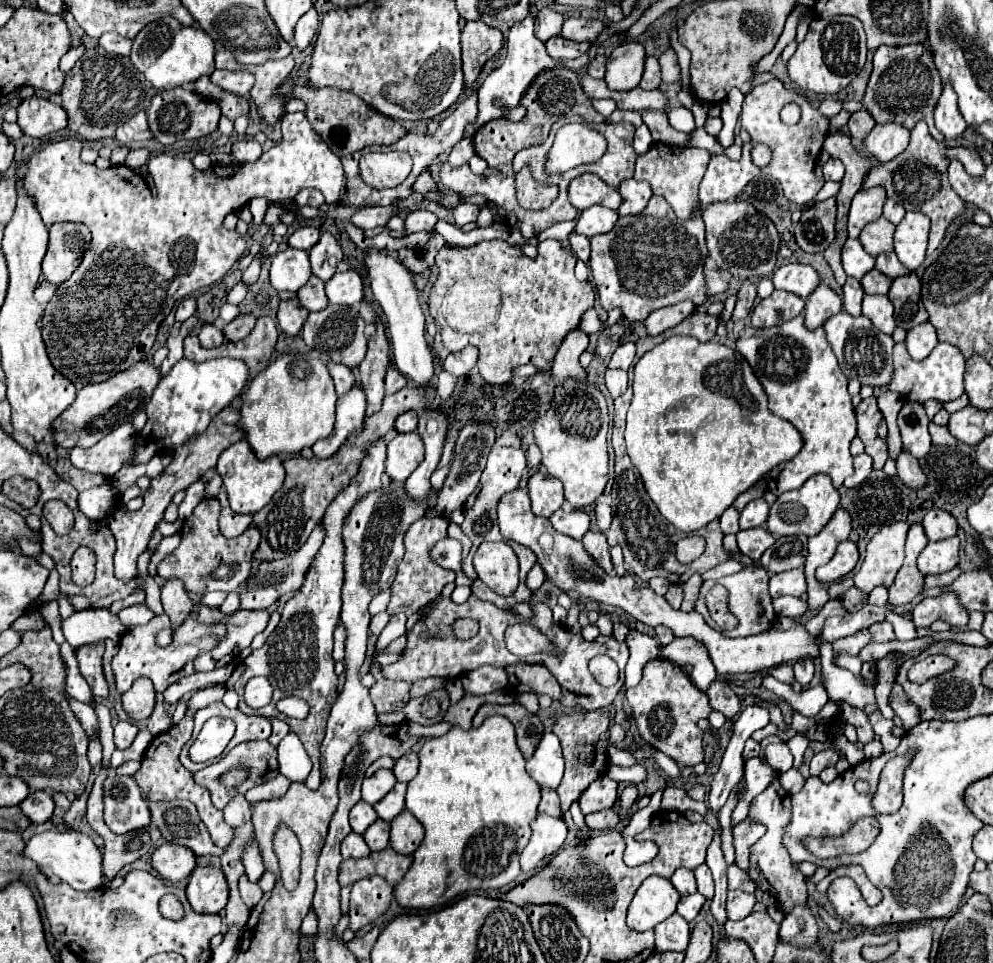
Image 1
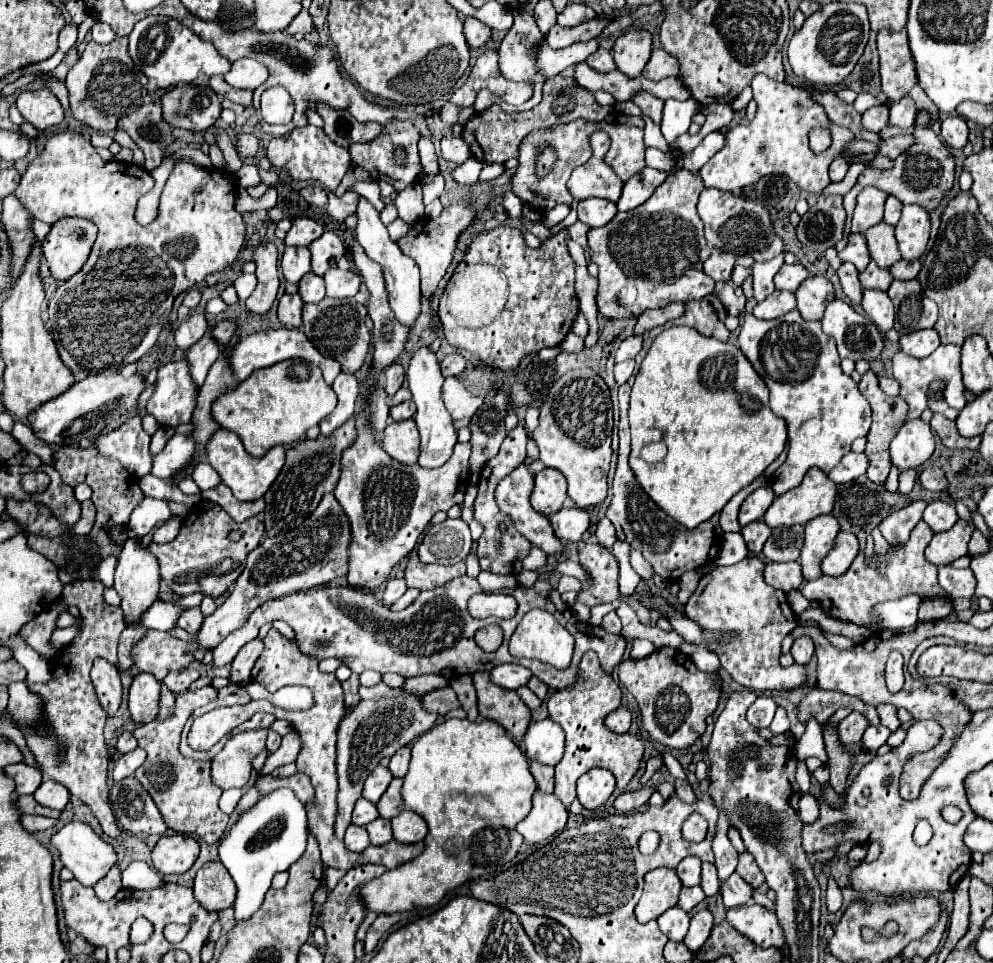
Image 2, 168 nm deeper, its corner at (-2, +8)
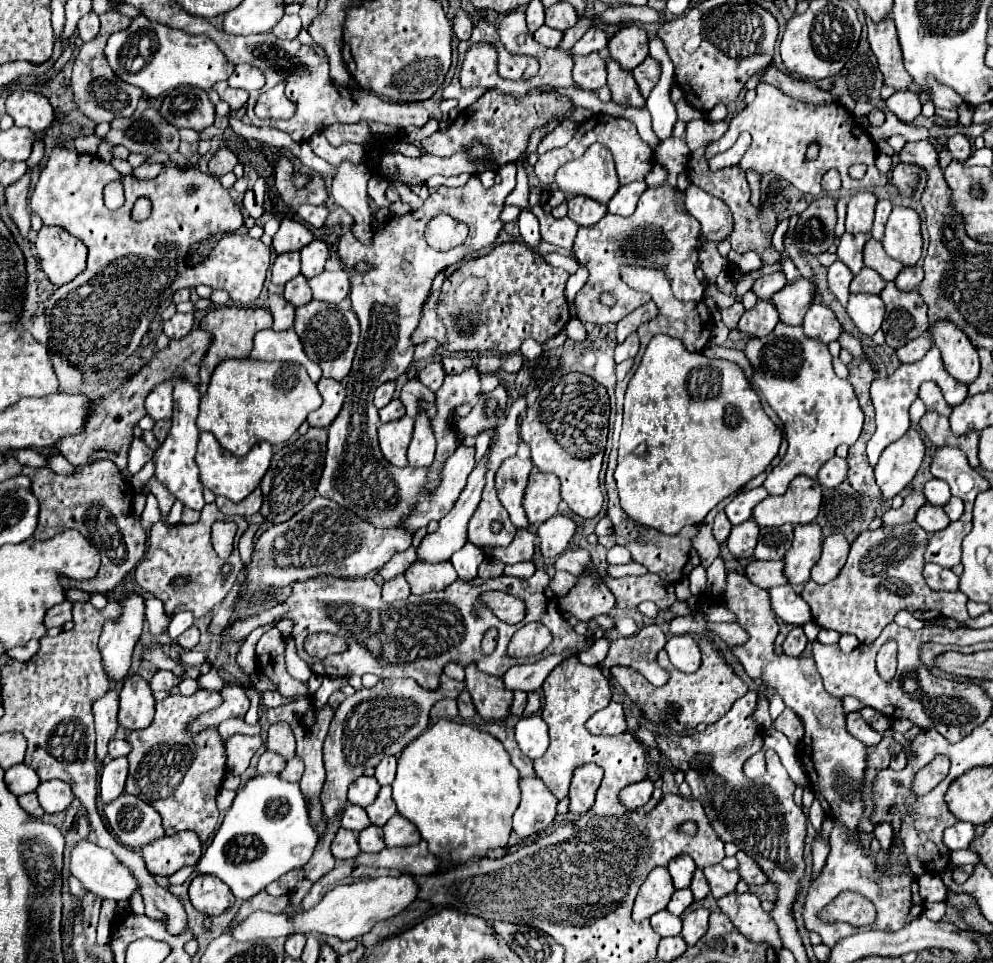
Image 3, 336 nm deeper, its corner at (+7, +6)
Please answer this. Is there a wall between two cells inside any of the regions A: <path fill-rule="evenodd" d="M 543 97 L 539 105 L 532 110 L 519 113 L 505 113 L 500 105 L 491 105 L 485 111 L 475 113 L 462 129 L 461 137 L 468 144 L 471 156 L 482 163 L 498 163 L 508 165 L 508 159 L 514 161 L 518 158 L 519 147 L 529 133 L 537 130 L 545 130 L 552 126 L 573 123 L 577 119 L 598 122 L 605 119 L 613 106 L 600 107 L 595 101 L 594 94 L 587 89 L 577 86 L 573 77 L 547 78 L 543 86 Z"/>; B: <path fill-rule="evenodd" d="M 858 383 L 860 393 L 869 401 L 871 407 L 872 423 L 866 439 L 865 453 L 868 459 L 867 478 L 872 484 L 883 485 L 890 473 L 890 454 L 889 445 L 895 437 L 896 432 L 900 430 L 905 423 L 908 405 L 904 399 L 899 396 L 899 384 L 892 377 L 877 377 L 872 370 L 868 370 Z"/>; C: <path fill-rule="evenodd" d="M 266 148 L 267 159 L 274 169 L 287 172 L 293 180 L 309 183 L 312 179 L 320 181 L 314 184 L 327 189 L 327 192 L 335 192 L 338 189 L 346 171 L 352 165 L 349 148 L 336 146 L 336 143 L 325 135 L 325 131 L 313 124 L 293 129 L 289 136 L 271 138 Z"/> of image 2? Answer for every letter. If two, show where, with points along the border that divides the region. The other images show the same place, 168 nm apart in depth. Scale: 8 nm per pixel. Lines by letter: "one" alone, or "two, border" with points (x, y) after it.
A: one
B: two, border (879, 377), (879, 388), (890, 395), (898, 396)
C: one

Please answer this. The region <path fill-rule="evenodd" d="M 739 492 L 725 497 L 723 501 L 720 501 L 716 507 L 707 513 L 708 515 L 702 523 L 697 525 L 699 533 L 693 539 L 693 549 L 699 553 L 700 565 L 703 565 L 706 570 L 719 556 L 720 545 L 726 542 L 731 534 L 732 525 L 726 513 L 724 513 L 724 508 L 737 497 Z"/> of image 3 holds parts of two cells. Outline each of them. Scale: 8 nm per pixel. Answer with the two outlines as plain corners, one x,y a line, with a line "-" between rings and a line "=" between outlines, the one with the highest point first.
737,491
737,493
733,493
733,495
730,495
729,497
725,497
723,501
720,501
716,507
707,513
708,515
706,515
702,523
697,525
697,531
699,531
699,533
697,534
697,537
693,539
693,549
699,553
700,565
703,565
706,570
707,567
715,561
715,558
719,556
720,552
721,544
714,538
712,530
715,517
719,511
724,511
724,508
737,497
739,492
740,491
=
719,511
713,524
713,535
719,544
723,544
731,534
732,525
724,511

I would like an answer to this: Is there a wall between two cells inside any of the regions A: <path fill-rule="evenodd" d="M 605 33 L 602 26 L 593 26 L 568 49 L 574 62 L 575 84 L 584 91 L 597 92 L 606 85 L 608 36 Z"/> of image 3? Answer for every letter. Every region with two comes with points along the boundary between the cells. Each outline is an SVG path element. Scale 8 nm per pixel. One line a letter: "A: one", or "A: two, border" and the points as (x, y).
A: two, border (604, 53), (594, 51), (572, 56)

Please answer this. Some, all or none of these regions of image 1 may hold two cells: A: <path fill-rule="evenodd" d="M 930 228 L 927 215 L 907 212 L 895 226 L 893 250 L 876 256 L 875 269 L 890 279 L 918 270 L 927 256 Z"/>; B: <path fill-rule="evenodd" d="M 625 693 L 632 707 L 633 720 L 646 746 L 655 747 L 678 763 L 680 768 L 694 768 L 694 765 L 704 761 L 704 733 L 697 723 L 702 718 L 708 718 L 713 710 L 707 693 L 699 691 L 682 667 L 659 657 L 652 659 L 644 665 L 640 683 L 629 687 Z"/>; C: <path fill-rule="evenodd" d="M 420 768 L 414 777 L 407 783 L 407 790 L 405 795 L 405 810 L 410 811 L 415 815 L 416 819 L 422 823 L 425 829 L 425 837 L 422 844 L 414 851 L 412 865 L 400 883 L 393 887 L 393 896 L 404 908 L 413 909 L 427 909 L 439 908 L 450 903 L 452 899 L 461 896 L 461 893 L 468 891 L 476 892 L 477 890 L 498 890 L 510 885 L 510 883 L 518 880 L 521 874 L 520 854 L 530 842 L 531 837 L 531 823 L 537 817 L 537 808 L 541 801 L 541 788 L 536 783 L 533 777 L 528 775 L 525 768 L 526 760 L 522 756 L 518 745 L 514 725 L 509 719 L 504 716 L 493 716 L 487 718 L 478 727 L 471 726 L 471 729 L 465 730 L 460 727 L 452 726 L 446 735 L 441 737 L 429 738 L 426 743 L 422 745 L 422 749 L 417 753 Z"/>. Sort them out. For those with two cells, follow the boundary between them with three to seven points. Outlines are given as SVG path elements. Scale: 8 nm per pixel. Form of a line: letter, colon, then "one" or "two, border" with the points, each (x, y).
A: two, border (894, 249), (897, 258), (911, 271)
B: one
C: one

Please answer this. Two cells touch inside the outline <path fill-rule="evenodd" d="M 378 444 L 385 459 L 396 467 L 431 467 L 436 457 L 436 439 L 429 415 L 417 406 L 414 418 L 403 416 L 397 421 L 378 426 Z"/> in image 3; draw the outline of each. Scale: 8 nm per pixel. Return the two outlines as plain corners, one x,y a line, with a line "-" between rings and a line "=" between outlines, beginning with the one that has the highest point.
417,406
414,429
406,453
408,466
431,467
436,457
436,439
429,415
=
403,416
378,426
378,444
385,459
396,467
408,467
406,457
414,429
414,418

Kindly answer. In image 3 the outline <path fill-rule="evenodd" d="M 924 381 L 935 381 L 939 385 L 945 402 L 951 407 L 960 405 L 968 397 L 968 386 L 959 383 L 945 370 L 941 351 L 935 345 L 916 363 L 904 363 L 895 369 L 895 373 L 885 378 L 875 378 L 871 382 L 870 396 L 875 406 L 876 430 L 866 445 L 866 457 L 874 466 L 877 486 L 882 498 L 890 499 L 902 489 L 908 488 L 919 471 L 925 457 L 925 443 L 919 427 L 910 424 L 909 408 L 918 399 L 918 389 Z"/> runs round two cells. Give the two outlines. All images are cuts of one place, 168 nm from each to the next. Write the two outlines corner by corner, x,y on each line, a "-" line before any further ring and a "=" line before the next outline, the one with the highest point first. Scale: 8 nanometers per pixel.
935,345
927,350
927,354
916,363
904,363
895,369
895,373
885,378
875,378
871,382
870,396
875,406
876,430
866,445
866,457
871,466
878,463
881,452
891,443
905,435
910,427
909,408
918,399
918,389
924,381
935,381
939,385
945,402
951,407
960,405
968,397
968,386
959,383
945,370
941,351
=
910,425
903,437
886,447
874,466
877,486
882,498
890,499
908,488
925,457
925,443
919,427

